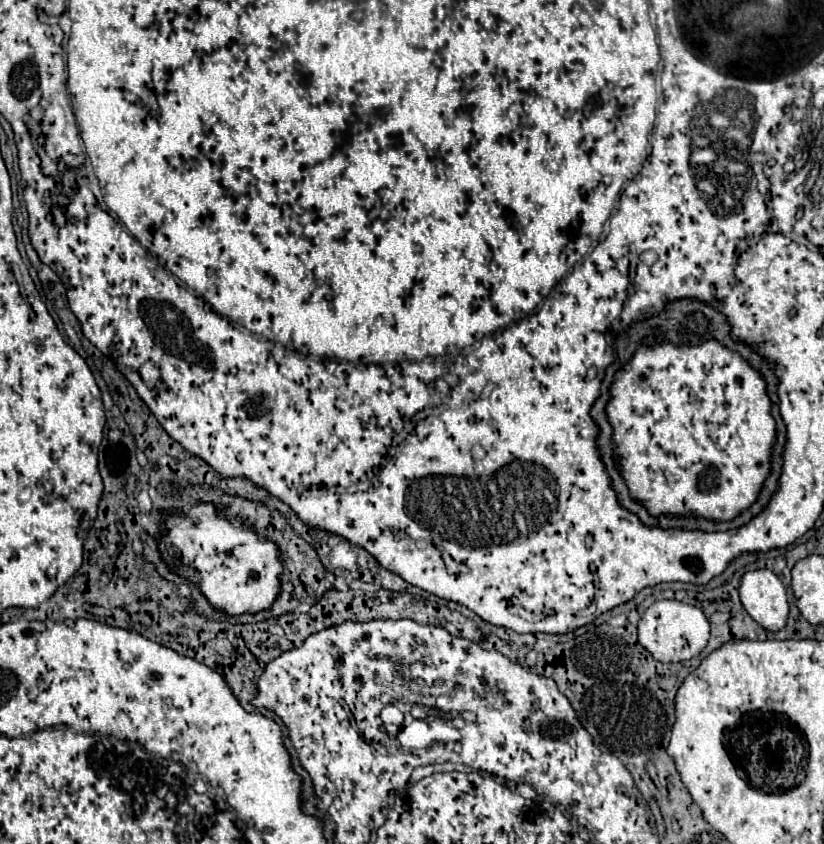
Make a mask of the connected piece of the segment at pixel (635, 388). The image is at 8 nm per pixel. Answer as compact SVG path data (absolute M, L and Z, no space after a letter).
M648 339L650 349L638 349L636 357L632 363L628 363L622 371L616 373L616 381L610 389L612 397L606 407L608 419L614 427L614 441L618 443L618 461L620 461L620 471L630 487L630 493L634 499L642 501L652 515L660 513L674 513L674 515L686 515L694 513L706 519L716 519L716 521L728 521L734 519L740 511L748 509L756 497L758 491L770 473L770 453L772 453L772 443L776 439L776 425L770 415L770 397L766 395L766 383L764 379L734 351L728 351L722 347L718 341L710 339L702 345L672 345L672 343L656 343L654 339Z

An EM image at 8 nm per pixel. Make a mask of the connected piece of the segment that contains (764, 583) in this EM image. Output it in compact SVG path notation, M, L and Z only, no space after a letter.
M770 569L748 571L740 579L740 601L748 615L768 631L780 631L788 619L788 597Z

